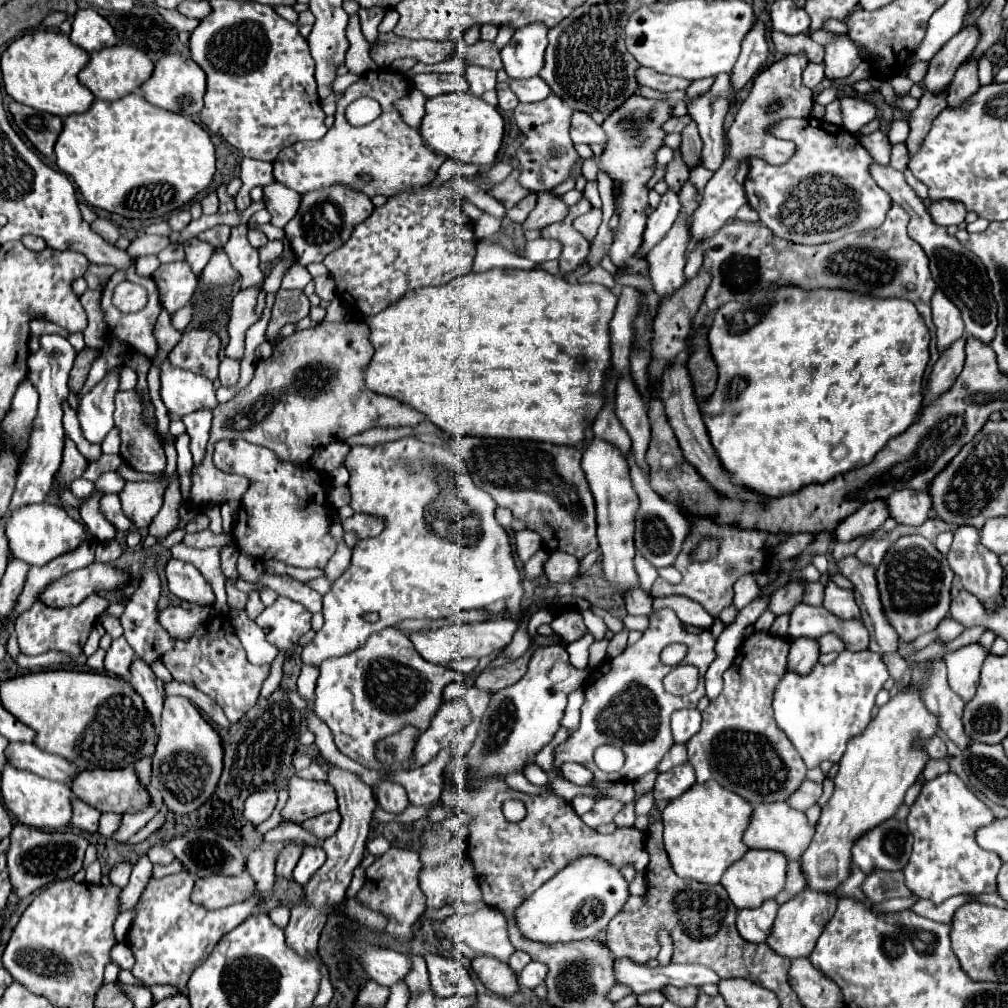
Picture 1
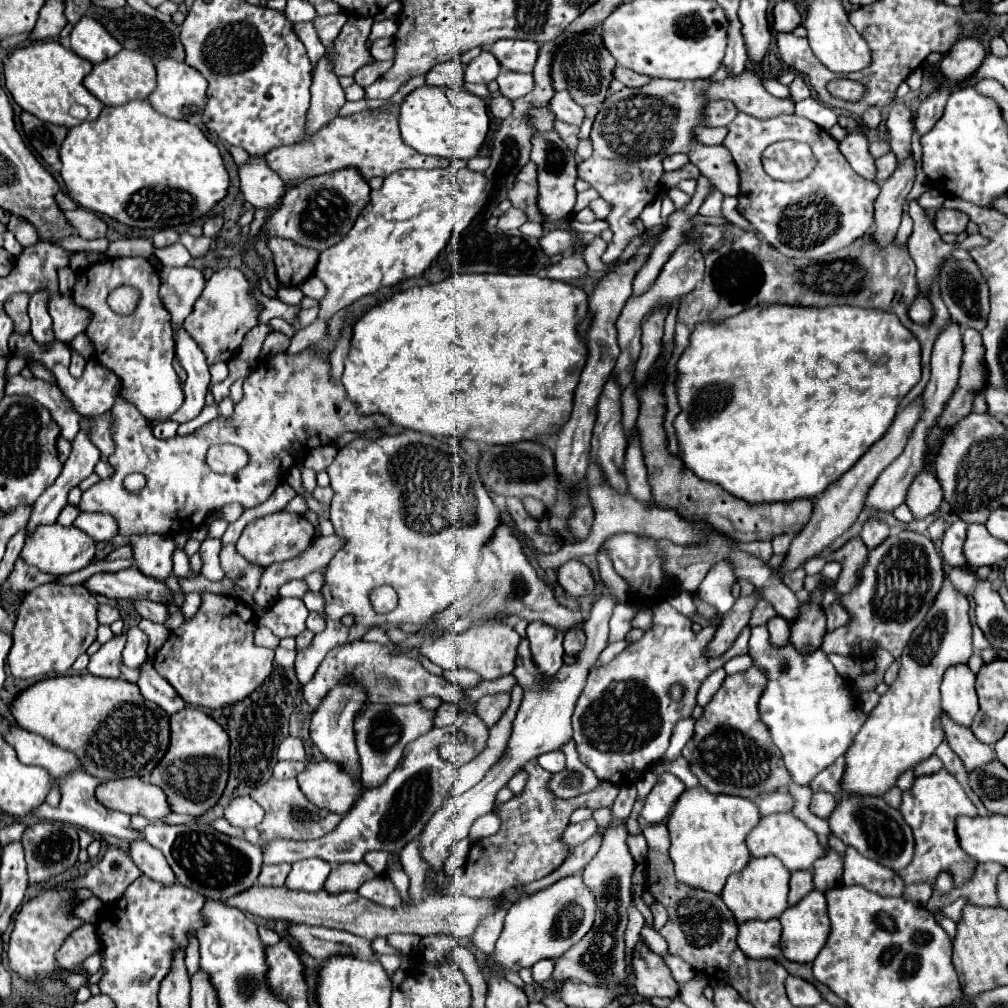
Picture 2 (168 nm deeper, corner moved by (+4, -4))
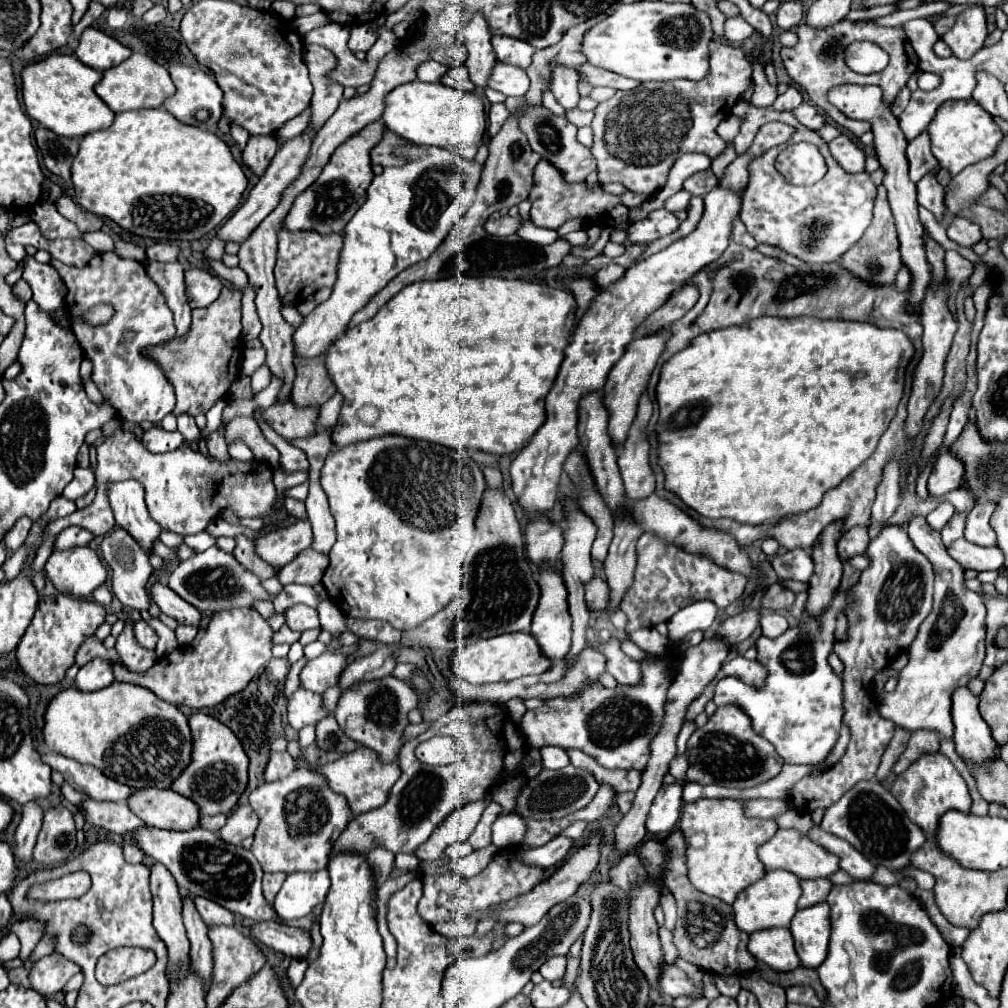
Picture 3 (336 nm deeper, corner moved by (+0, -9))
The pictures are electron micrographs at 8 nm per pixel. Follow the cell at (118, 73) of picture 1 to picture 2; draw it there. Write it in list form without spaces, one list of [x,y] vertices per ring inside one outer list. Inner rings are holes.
[[[120,50],[116,56],[94,64],[92,72],[84,78],[84,86],[106,106],[120,106],[130,100],[146,100],[156,88],[156,68],[146,54],[136,50]]]

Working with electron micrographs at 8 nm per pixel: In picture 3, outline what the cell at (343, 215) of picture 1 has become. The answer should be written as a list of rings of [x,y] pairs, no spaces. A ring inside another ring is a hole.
[[[382,121],[370,123],[364,127],[358,135],[344,141],[330,157],[328,165],[322,169],[320,177],[302,191],[294,203],[288,215],[282,221],[282,229],[286,231],[316,231],[320,235],[332,235],[332,233],[344,233],[344,227],[354,217],[354,213],[360,209],[360,205],[366,201],[366,189],[374,179],[372,167],[370,167],[370,149],[382,139]]]

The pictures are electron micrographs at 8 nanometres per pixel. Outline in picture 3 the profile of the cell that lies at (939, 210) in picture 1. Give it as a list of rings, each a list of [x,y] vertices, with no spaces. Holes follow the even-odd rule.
[[[954,217],[954,221],[948,225],[948,237],[962,247],[972,247],[982,239],[982,233],[976,223],[964,217]]]

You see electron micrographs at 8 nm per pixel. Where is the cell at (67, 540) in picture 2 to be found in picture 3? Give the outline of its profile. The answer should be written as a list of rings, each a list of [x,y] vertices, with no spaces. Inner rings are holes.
[[[90,547],[52,551],[44,571],[60,593],[72,597],[90,597],[108,575],[100,557]]]

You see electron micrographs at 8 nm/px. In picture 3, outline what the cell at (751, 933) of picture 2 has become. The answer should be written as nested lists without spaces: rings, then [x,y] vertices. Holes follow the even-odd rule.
[[[762,929],[750,933],[748,951],[774,971],[792,971],[794,967],[800,967],[788,929]]]

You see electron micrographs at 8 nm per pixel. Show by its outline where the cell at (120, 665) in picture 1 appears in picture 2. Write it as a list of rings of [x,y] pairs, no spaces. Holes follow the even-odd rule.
[[[114,636],[110,642],[102,644],[102,648],[90,656],[88,662],[88,674],[100,676],[100,678],[118,678],[120,676],[120,662],[122,662],[122,648],[124,648],[126,636]]]

